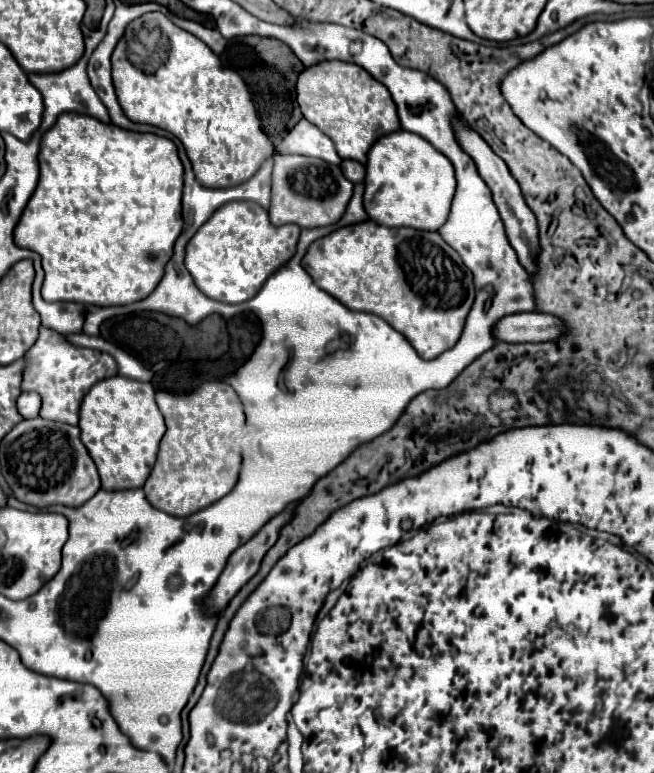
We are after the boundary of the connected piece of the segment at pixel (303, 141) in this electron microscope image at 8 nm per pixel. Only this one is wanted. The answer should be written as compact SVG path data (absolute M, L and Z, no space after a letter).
M300 119L288 131L288 135L276 147L276 151L318 157L318 159L326 159L326 163L338 163L338 165L342 161L334 149L334 143L316 125L312 125L306 119Z

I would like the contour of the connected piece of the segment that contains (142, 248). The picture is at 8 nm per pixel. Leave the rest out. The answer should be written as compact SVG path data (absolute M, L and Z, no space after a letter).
M62 113L54 127L50 127L40 143L38 153L38 165L40 165L40 179L38 187L32 193L24 213L20 215L18 225L14 227L14 241L18 247L26 247L36 251L42 257L42 267L46 273L46 279L42 283L42 297L46 301L74 301L84 305L128 305L134 301L144 299L154 291L154 287L160 283L164 275L164 265L172 257L172 247L176 237L182 231L182 211L180 211L180 199L182 199L182 183L184 183L184 169L176 153L176 145L168 137L160 137L154 133L134 133L122 127L116 127L114 123L102 123L90 115L80 113Z

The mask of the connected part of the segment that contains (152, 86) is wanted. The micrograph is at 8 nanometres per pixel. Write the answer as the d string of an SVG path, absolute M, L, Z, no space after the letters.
M144 13L134 19L112 53L112 79L118 103L126 117L136 123L148 123L176 135L194 167L198 183L204 187L232 187L250 179L266 157L272 155L272 143L262 133L250 93L242 77L224 69L214 51L192 33L176 27L164 13Z

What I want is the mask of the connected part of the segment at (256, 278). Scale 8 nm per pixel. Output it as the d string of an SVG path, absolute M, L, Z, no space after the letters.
M230 201L218 207L186 245L186 269L198 289L222 303L242 303L252 299L262 283L288 259L298 243L300 227L272 227L268 211L254 201Z

